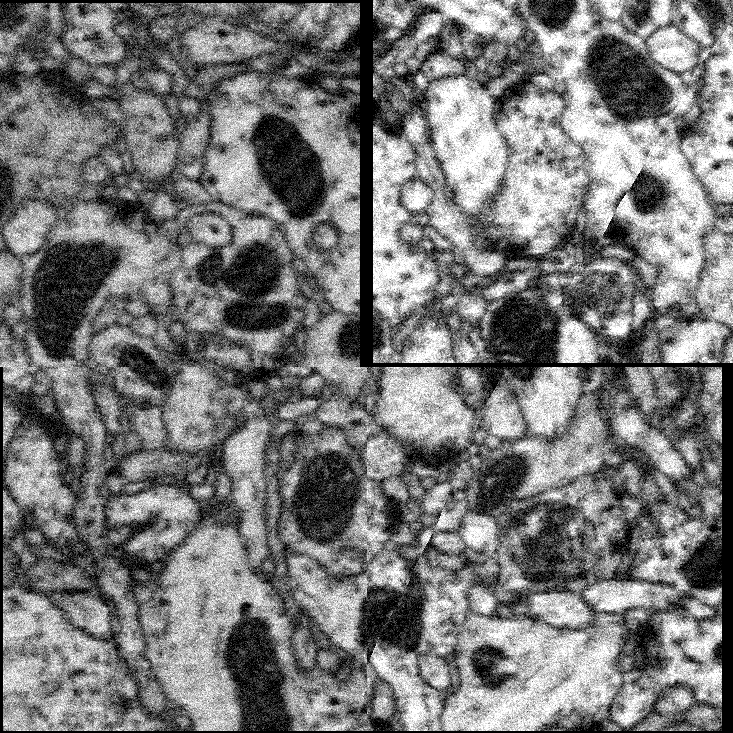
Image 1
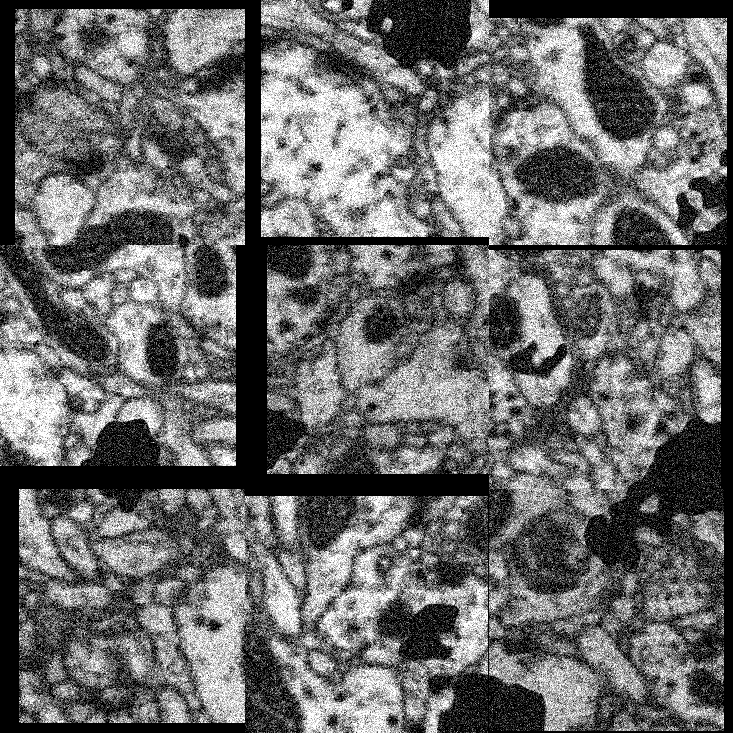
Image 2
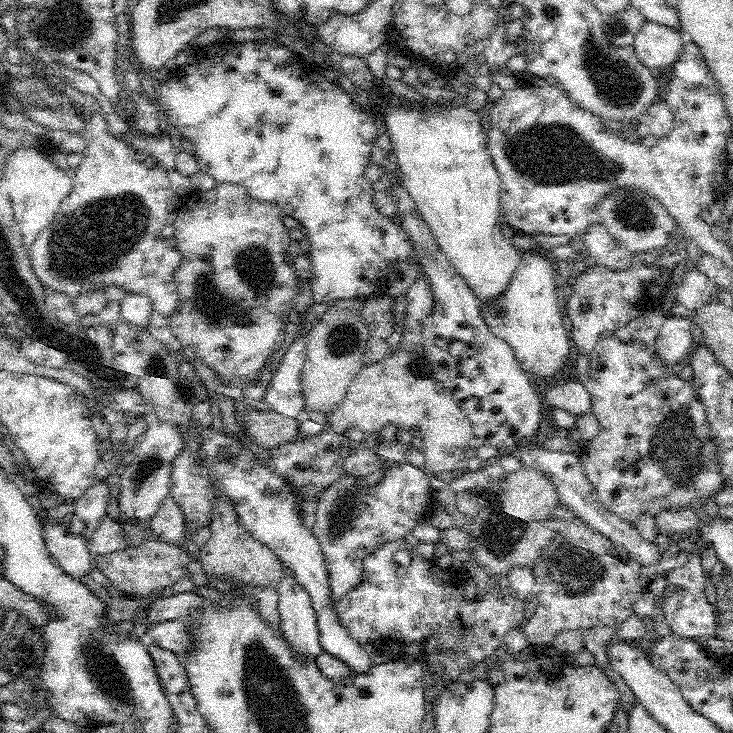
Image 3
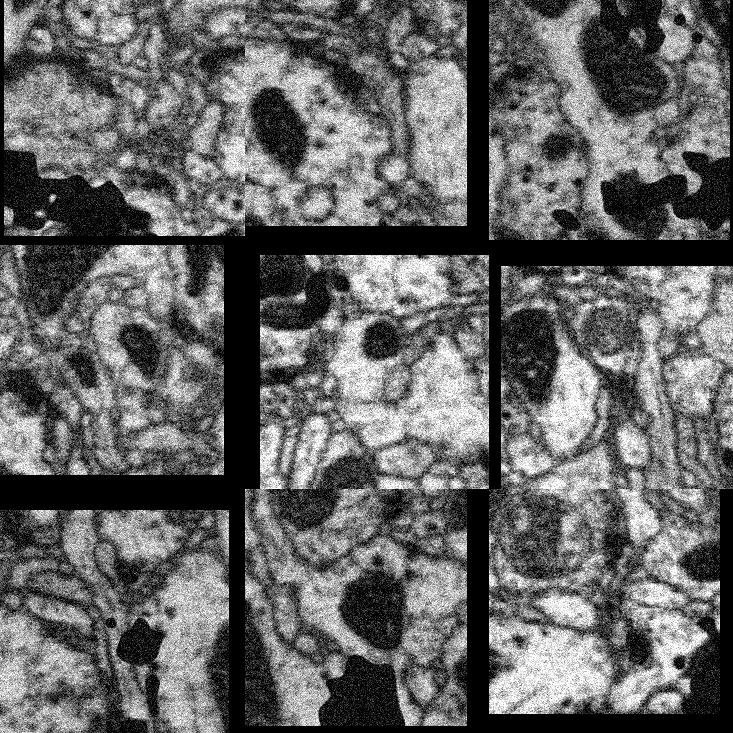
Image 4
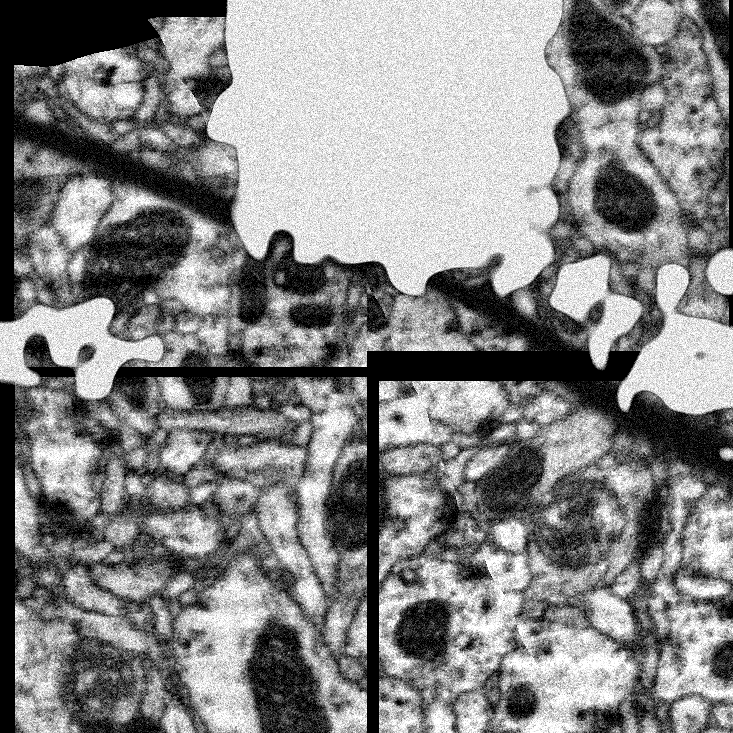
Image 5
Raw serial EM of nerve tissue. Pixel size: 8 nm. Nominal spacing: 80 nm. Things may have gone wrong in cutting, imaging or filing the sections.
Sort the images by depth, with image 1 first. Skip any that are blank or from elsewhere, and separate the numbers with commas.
1, 4, 5, 2, 3

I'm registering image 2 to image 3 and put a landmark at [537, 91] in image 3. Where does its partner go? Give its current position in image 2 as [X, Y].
[544, 114]

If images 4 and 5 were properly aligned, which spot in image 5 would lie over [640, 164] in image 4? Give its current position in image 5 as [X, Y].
[625, 151]

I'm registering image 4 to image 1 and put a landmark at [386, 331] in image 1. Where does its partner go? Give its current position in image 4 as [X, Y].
[401, 334]

